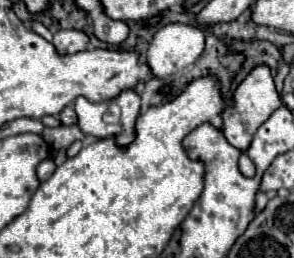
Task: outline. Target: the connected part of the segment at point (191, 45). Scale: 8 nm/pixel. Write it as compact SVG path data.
M169 23L161 27L147 51L147 63L155 77L167 79L195 63L205 49L205 33L193 25Z

